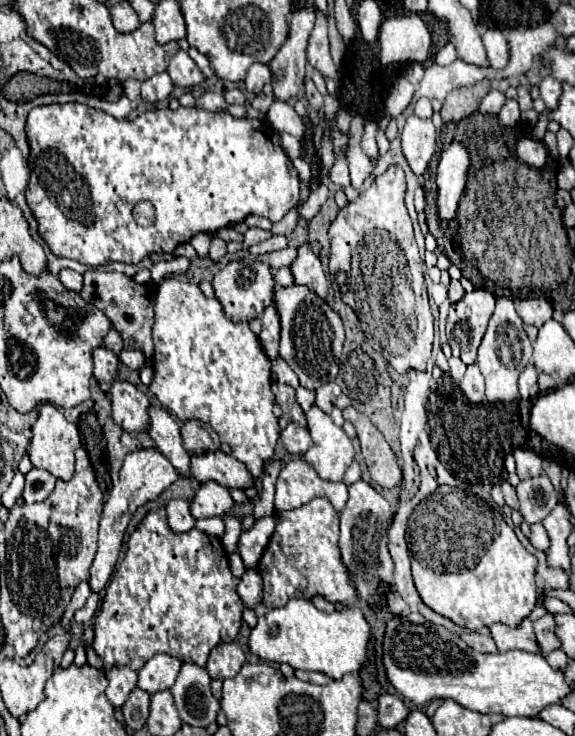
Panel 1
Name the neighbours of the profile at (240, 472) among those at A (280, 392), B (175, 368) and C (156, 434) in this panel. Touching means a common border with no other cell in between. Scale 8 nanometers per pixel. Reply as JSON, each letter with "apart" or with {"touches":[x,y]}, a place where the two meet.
{"A":"apart","B":{"touches":[243,465]},"C":{"touches":[189,466]}}

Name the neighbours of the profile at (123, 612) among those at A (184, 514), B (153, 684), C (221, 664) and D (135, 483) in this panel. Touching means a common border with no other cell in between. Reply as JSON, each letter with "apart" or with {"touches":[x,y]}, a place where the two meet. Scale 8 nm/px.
{"A":{"touches":[171,528]},"B":{"touches":[160,653]},"C":{"touches":[215,646]},"D":{"touches":[112,574]}}

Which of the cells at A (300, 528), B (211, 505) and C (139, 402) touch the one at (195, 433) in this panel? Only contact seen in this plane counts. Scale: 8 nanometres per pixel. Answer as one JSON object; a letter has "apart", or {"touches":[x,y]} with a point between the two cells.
{"A":"apart","B":"apart","C":"apart"}

